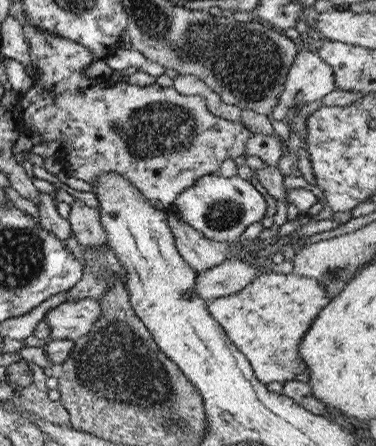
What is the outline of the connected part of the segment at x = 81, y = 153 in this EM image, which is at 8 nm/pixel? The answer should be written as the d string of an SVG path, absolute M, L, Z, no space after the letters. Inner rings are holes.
M24 20L21 25L36 71L32 74L32 86L21 94L17 103L17 121L26 134L43 135L43 143L60 141L62 146L54 161L60 161L68 176L92 186L102 175L115 174L125 178L146 201L150 201L149 205L165 211L172 208L178 195L192 187L198 179L218 172L224 160L242 155L248 157L243 152L252 132L241 121L228 121L210 113L202 95L182 95L173 85L162 87L152 83L142 87L92 78L86 71L94 61L98 61L98 56L90 50L54 32L40 30Z

